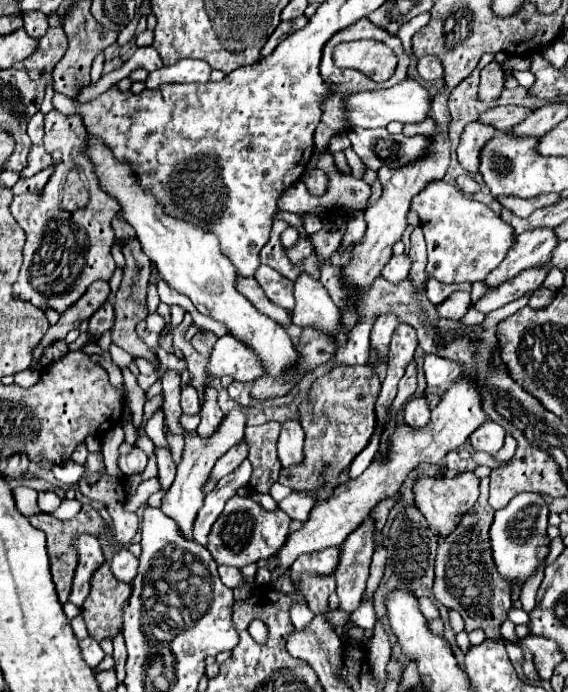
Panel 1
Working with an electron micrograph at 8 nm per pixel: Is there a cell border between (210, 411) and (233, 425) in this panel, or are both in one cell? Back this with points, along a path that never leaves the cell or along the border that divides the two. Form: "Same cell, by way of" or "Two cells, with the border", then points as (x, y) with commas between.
Two cells, with the border (195, 433), (199, 434), (200, 438), (203, 439), (211, 438), (212, 434), (216, 432), (217, 427), (220, 427), (220, 424), (224, 421), (225, 415)

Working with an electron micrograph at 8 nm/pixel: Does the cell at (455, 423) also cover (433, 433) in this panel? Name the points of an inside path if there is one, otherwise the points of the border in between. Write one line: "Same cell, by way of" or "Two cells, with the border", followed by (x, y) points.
Same cell, by way of (444, 433)

